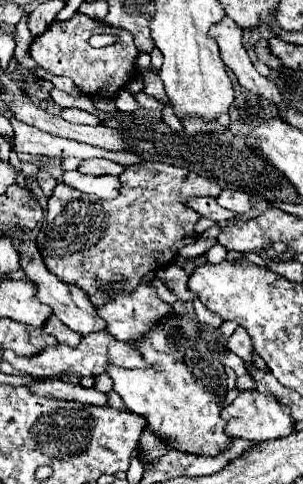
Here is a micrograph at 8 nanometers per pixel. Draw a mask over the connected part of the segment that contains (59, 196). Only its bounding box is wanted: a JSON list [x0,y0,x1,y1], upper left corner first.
[37,162,221,306]

